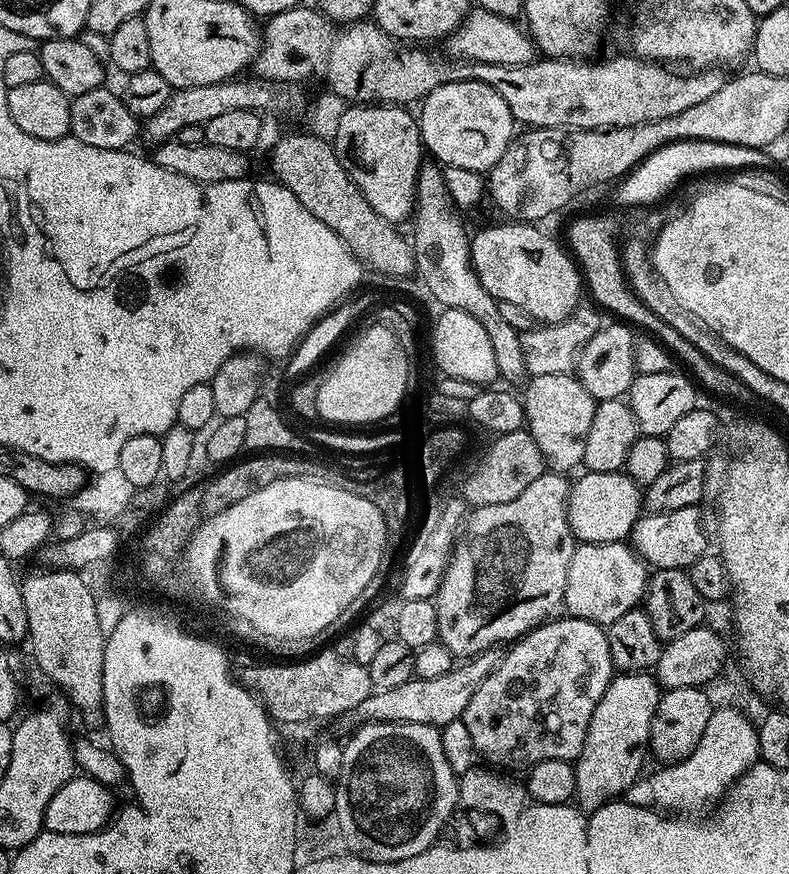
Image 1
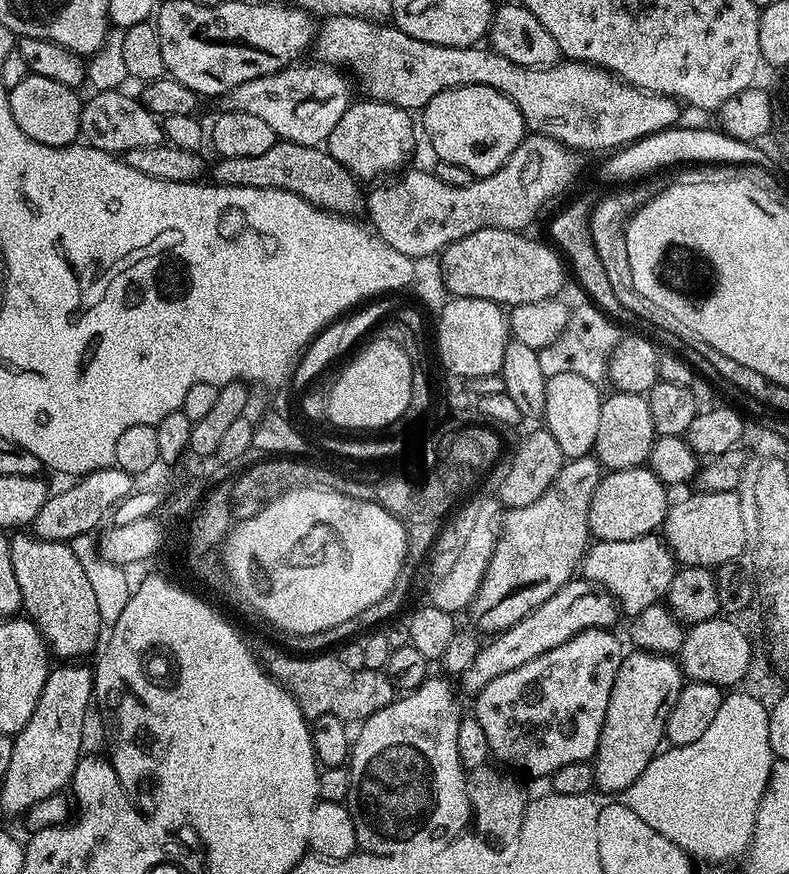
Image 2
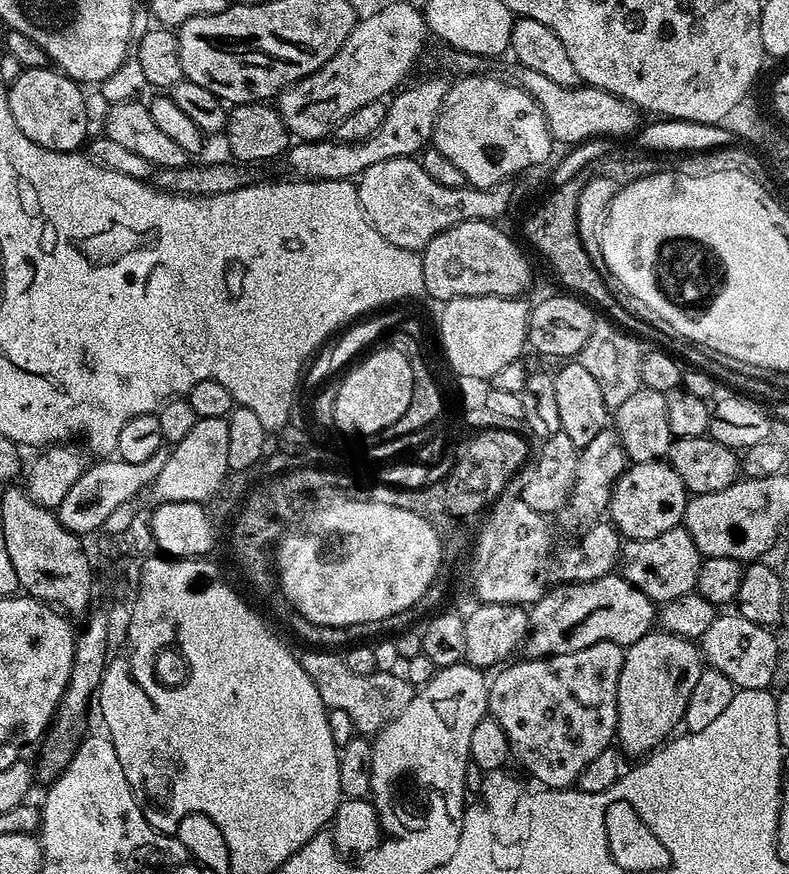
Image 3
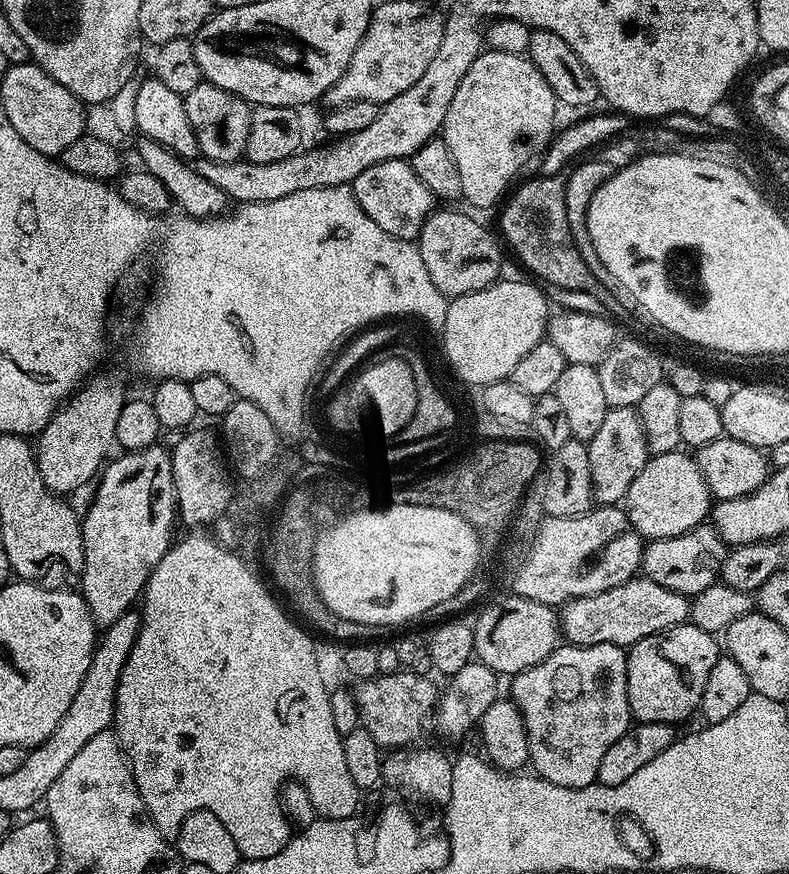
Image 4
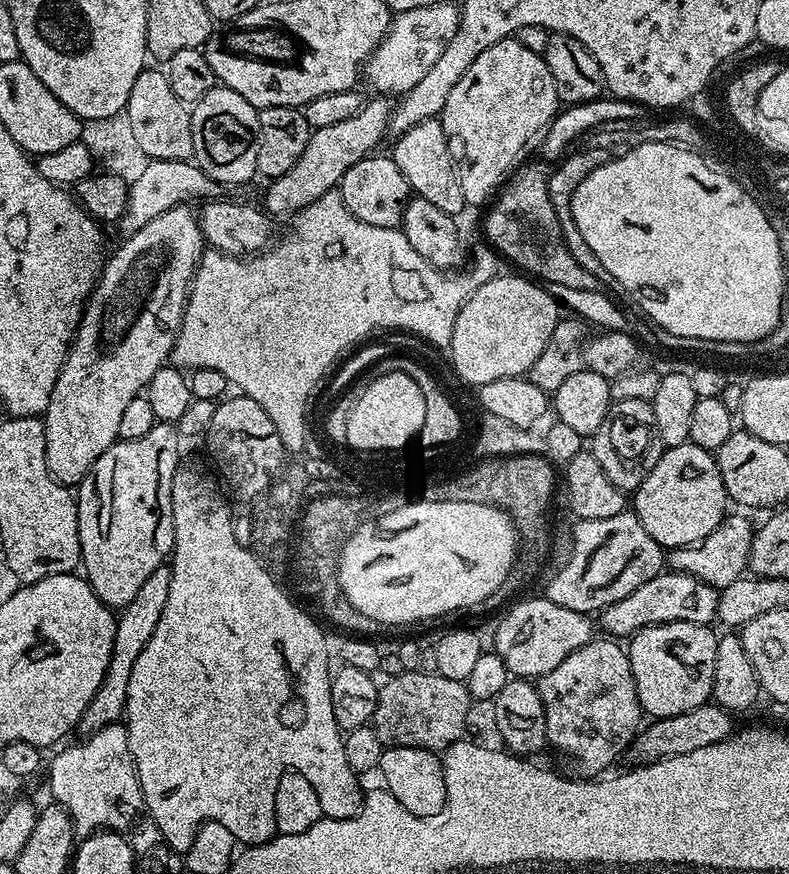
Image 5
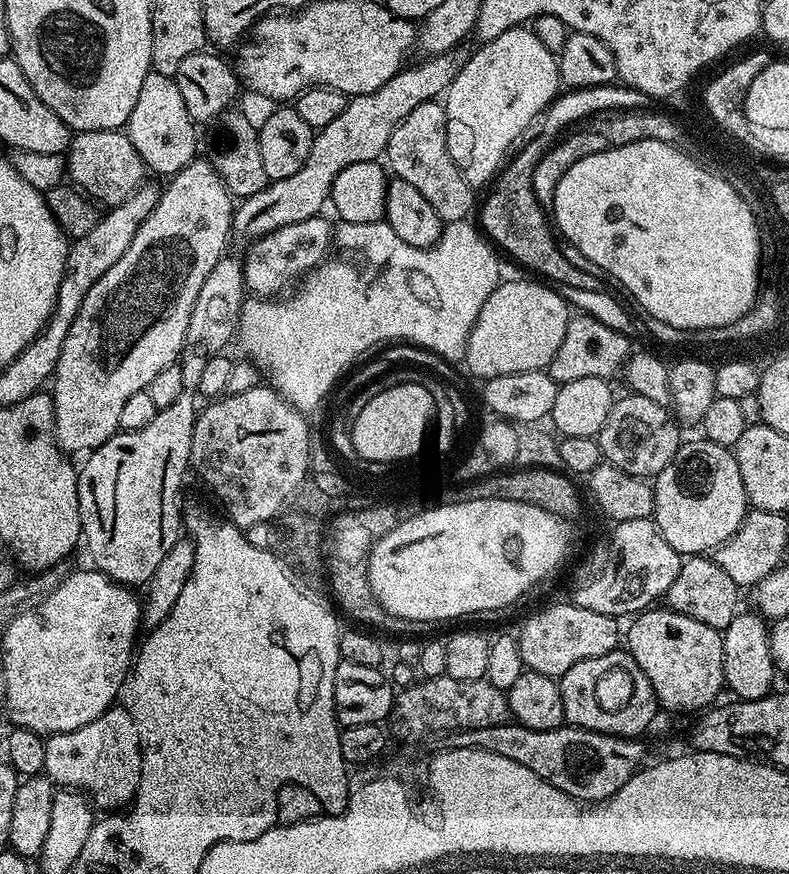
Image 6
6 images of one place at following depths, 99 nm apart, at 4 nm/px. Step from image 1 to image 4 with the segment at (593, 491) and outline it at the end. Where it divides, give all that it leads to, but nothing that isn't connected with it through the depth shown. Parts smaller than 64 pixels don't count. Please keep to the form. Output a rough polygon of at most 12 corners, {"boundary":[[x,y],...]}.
{"boundary":[[653,455],[622,507],[649,541],[696,531],[712,491],[695,459]]}

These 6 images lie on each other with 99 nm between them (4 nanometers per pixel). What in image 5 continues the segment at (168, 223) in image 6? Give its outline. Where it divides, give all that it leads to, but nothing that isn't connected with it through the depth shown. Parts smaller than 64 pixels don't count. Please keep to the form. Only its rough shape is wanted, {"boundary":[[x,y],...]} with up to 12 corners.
{"boundary":[[187,203],[107,257],[44,405],[79,485],[169,363],[206,248]]}

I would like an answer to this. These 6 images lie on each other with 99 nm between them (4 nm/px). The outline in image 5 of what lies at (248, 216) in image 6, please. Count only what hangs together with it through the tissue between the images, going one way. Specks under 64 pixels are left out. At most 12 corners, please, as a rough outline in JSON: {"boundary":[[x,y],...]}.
{"boundary":[[365,99],[313,131],[263,207],[298,213],[329,195],[389,135],[394,104]]}

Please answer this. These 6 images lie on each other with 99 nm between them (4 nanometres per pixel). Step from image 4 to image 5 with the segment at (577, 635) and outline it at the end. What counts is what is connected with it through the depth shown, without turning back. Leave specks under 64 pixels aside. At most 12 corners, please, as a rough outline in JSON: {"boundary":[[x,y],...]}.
{"boundary":[[665,570],[599,613],[612,638],[711,625],[717,588]]}

